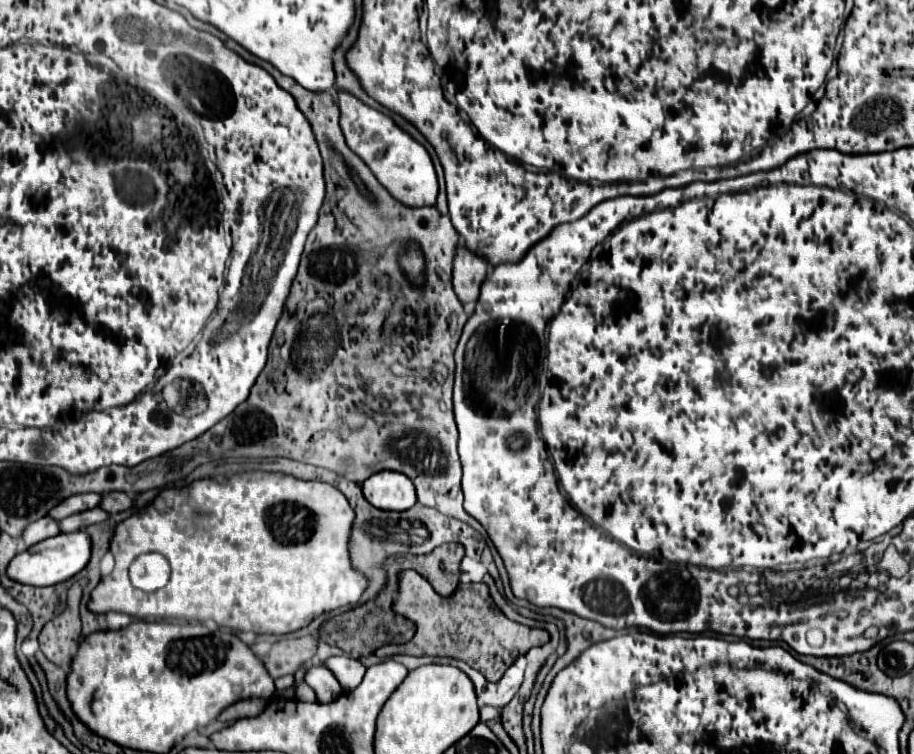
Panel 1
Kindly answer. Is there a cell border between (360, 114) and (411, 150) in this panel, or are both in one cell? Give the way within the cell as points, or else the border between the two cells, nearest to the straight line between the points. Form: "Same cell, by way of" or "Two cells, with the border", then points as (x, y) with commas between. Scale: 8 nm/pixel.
Same cell, by way of (392, 137)

